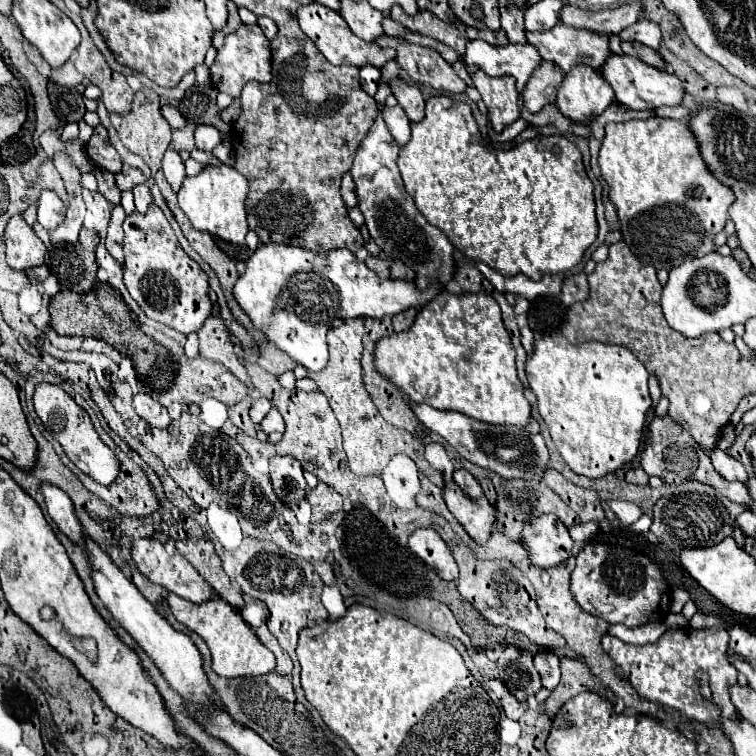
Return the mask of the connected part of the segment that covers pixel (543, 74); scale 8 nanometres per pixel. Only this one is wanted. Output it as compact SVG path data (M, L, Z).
M540 63L540 67L536 67L536 71L532 71L532 75L528 77L528 83L522 89L522 101L524 107L530 113L538 113L546 103L554 103L556 101L556 91L562 83L562 73L556 65L552 63Z

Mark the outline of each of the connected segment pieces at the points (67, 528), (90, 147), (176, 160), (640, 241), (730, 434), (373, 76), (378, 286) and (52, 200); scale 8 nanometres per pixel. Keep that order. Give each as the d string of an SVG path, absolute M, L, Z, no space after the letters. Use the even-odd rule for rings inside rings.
M42 483L40 491L44 495L48 515L54 519L54 523L60 527L60 531L66 533L70 541L74 541L78 545L84 545L84 539L82 539L84 529L74 515L74 507L72 507L70 497L52 483Z
M104 125L94 127L94 135L90 137L90 141L86 143L86 153L90 157L90 161L100 167L106 169L110 173L120 173L122 169L122 159L116 153L116 149L110 145L108 141L108 131Z
M168 149L164 153L164 159L162 159L162 169L164 169L164 175L166 175L168 183L172 185L174 193L178 193L180 191L180 183L186 177L186 169L184 169L184 163L182 163L180 155L176 151Z
M654 117L646 121L610 123L600 147L598 165L602 169L602 179L610 187L608 199L616 207L622 223L622 239L630 251L642 259L642 263L648 263L658 271L670 271L686 259L704 257L714 251L714 235L724 229L728 209L736 197L728 187L720 185L712 177L704 159L700 157L696 139L684 121Z
M726 425L726 427L722 427L722 431L720 431L720 437L718 437L718 443L716 443L716 447L718 449L728 449L732 443L734 443L734 439L736 439L736 433L734 433L734 429L730 427L730 425Z
M366 65L360 71L360 83L362 83L362 87L368 95L374 95L376 89L378 89L378 83L380 83L380 69L376 69L372 65Z
M260 245L252 257L246 261L244 275L236 281L234 297L242 311L250 317L252 325L262 331L262 335L272 341L282 353L286 353L292 361L302 365L308 371L322 371L324 363L328 361L326 351L326 333L334 327L334 321L340 319L354 319L354 317L386 317L404 311L406 307L418 307L428 303L440 293L440 287L430 287L428 291L418 291L414 283L408 281L392 281L380 279L372 273L364 261L348 251L348 249L334 249L330 253L316 253L302 247L280 247L280 245Z
M42 191L40 201L38 201L38 211L42 213L42 215L38 215L38 223L48 231L54 231L66 217L64 203L52 191Z

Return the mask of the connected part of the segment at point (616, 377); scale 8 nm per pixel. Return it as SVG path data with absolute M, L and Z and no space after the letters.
M544 335L534 343L526 375L554 445L574 473L598 477L634 459L652 399L648 393L648 373L632 351L598 341L572 345L564 337Z

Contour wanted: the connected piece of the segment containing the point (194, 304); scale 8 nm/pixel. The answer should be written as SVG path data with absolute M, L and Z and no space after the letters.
M150 205L144 215L138 211L128 215L124 221L124 235L124 283L132 299L150 319L184 335L196 333L212 313L208 279L198 263L180 247L162 209L158 205Z

